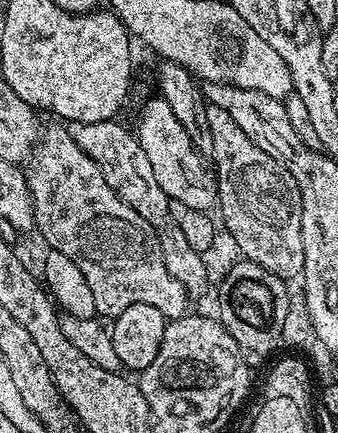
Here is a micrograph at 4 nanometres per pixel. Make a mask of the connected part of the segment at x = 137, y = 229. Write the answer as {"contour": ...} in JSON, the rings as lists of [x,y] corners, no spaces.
{"contour":[[[63,124],[55,125],[59,126],[51,126],[48,130],[46,127],[42,131],[41,141],[31,152],[29,159],[29,165],[31,167],[26,167],[25,170],[29,192],[35,205],[35,225],[38,233],[43,233],[44,240],[48,242],[46,245],[50,249],[56,250],[57,252],[65,252],[65,256],[69,256],[69,260],[73,260],[73,264],[77,264],[77,268],[81,268],[81,272],[85,272],[85,281],[89,283],[89,288],[93,292],[95,312],[100,319],[114,320],[121,312],[125,312],[125,308],[129,308],[129,304],[153,304],[153,308],[157,308],[168,320],[182,318],[189,310],[189,306],[187,306],[189,295],[186,288],[181,284],[181,280],[173,280],[173,276],[169,276],[169,268],[165,268],[165,256],[163,255],[163,249],[161,248],[159,236],[156,234],[155,229],[140,214],[133,212],[133,208],[129,208],[129,204],[125,204],[119,199],[115,189],[105,180],[105,176],[101,172],[99,165],[83,151],[81,144],[77,144],[73,140],[70,129]]]}

